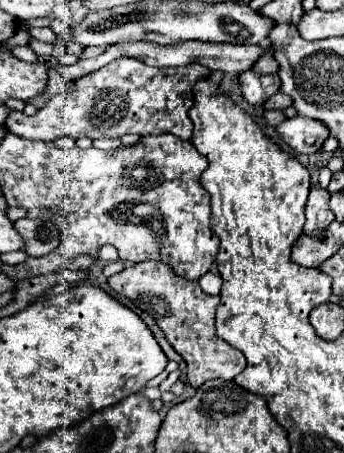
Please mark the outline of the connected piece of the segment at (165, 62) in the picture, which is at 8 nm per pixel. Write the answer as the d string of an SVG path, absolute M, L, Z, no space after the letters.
M137 41L137 43L129 43L129 45L113 45L93 59L79 59L71 67L59 65L57 69L65 79L73 81L77 77L83 77L83 75L89 75L89 73L101 69L103 65L107 65L109 61L113 61L117 57L133 57L133 59L145 61L147 65L153 65L153 67L179 67L179 65L199 63L199 65L207 67L209 71L243 73L243 71L251 69L255 65L255 61L267 51L273 53L273 49L261 49L259 45L229 45L229 43L203 43L203 41L185 41L185 43L177 43L177 45L153 45L153 43L147 43L147 41Z

